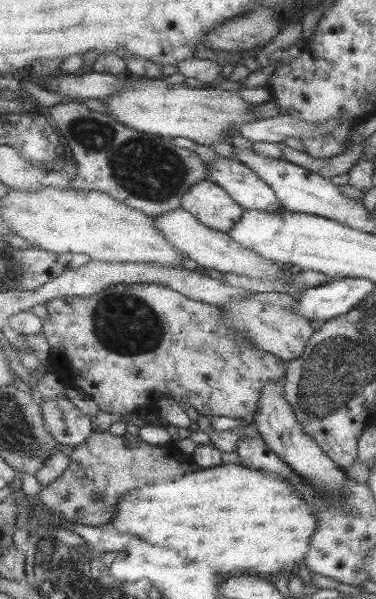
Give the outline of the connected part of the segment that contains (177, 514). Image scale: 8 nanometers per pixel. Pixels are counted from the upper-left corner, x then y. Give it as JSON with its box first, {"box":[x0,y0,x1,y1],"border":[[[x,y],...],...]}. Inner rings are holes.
{"box":[107,463,320,578],"border":[[[235,463],[221,464],[217,467],[201,469],[196,472],[187,472],[184,476],[171,482],[147,484],[141,488],[124,493],[124,496],[120,499],[120,503],[116,504],[116,510],[118,512],[114,515],[114,519],[112,519],[110,523],[107,523],[107,526],[113,526],[120,532],[131,532],[133,535],[145,539],[145,541],[151,541],[153,545],[175,547],[175,549],[181,551],[183,555],[191,557],[191,561],[207,563],[207,565],[211,565],[211,569],[215,569],[215,573],[221,573],[221,575],[225,576],[239,575],[239,571],[243,571],[241,574],[268,578],[286,573],[290,575],[293,574],[297,569],[297,565],[299,565],[301,561],[305,561],[308,556],[311,541],[314,539],[316,531],[320,526],[320,521],[313,513],[311,506],[306,501],[303,501],[301,492],[295,491],[287,478],[274,473],[262,472],[258,469],[244,466],[241,463],[238,465]]]}

